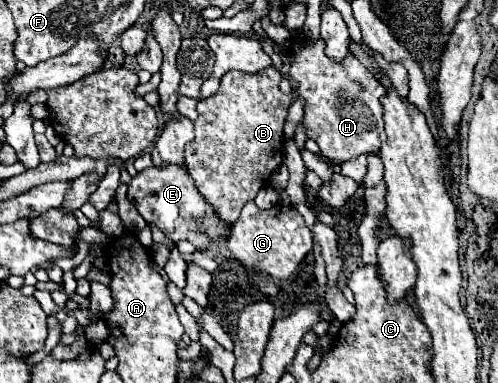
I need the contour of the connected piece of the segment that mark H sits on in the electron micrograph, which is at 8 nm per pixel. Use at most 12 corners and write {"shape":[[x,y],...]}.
{"shape":[[298,38],[290,76],[324,156],[378,154],[376,82],[354,54]]}

